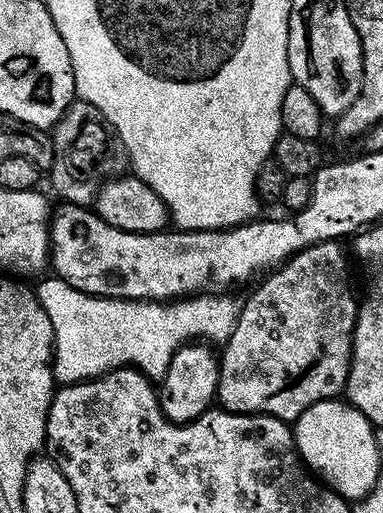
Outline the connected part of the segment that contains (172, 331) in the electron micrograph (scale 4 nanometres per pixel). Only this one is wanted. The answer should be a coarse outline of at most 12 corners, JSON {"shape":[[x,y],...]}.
{"shape":[[55,275],[55,380],[123,365],[159,379],[181,345],[227,341],[232,297],[93,297]]}

